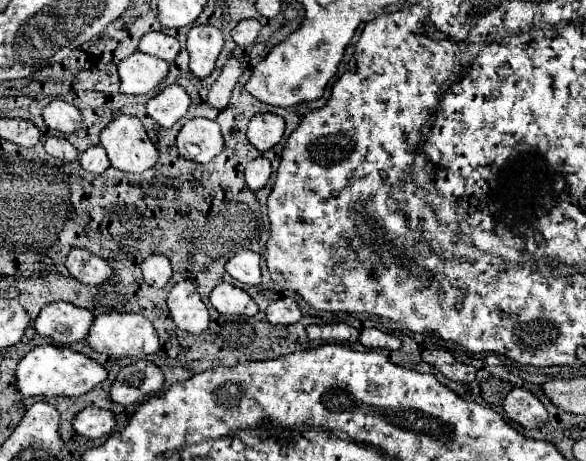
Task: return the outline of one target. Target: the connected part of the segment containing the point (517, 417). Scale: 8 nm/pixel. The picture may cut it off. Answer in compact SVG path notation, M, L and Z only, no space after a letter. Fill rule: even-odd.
M514 388L506 396L502 406L506 416L524 428L540 428L548 420L548 412L544 404L524 388Z

